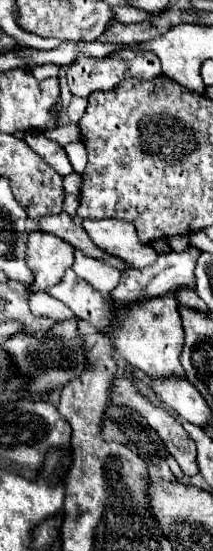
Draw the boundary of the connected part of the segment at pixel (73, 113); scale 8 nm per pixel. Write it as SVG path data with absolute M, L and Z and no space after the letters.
M73 97L71 103L69 103L69 109L67 109L69 119L71 119L73 123L77 123L77 121L81 119L85 107L87 107L87 99L83 99L83 97Z

